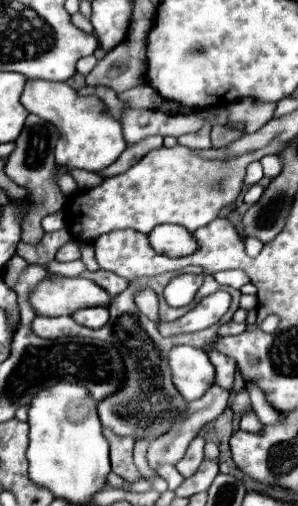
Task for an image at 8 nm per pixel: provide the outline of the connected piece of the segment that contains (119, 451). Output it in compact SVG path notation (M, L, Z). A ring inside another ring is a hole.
M104 430L104 438L110 444L110 462L112 462L112 472L122 476L128 482L136 482L140 480L140 472L136 470L134 462L132 462L132 446L134 440L132 438L124 438L124 436L116 436L112 430Z

